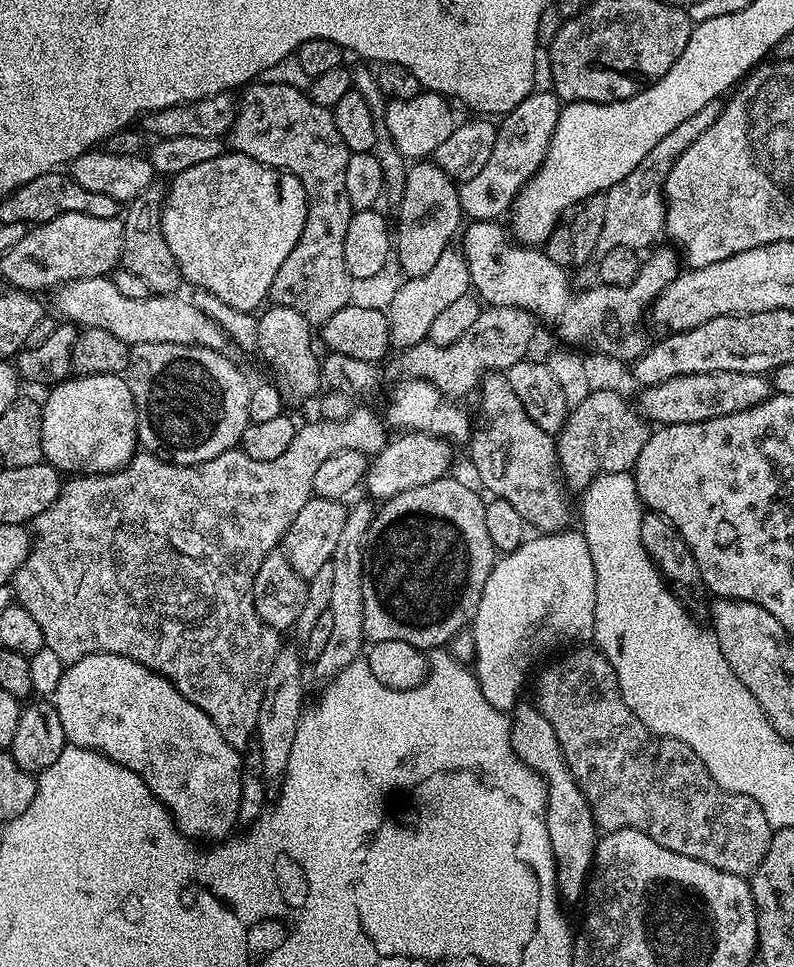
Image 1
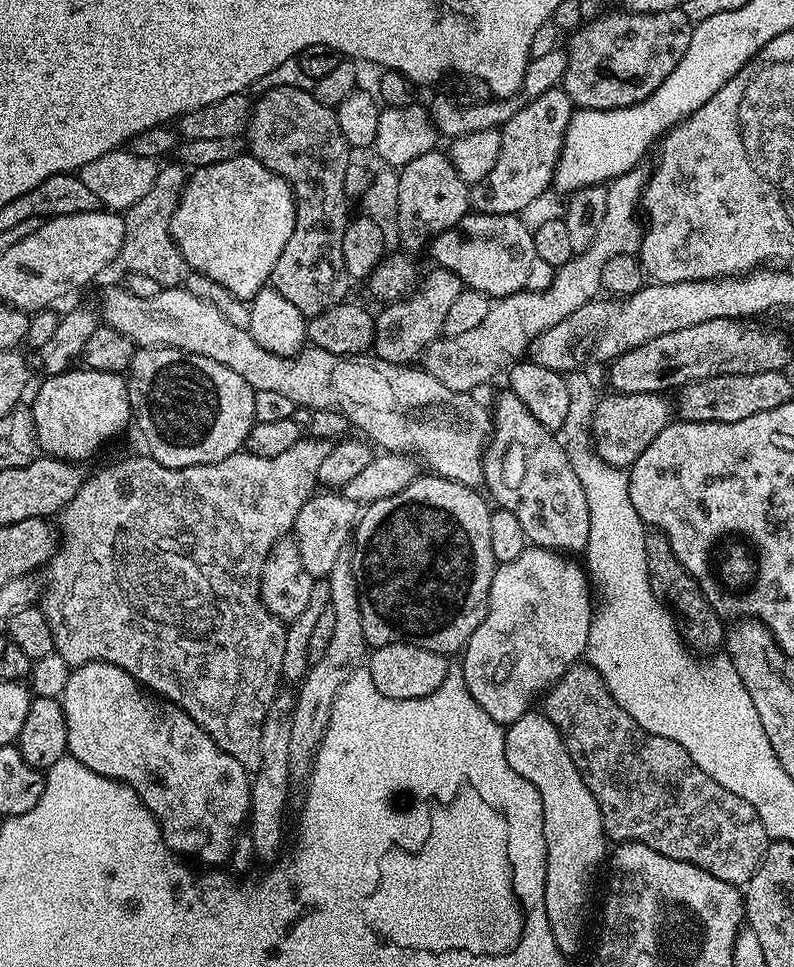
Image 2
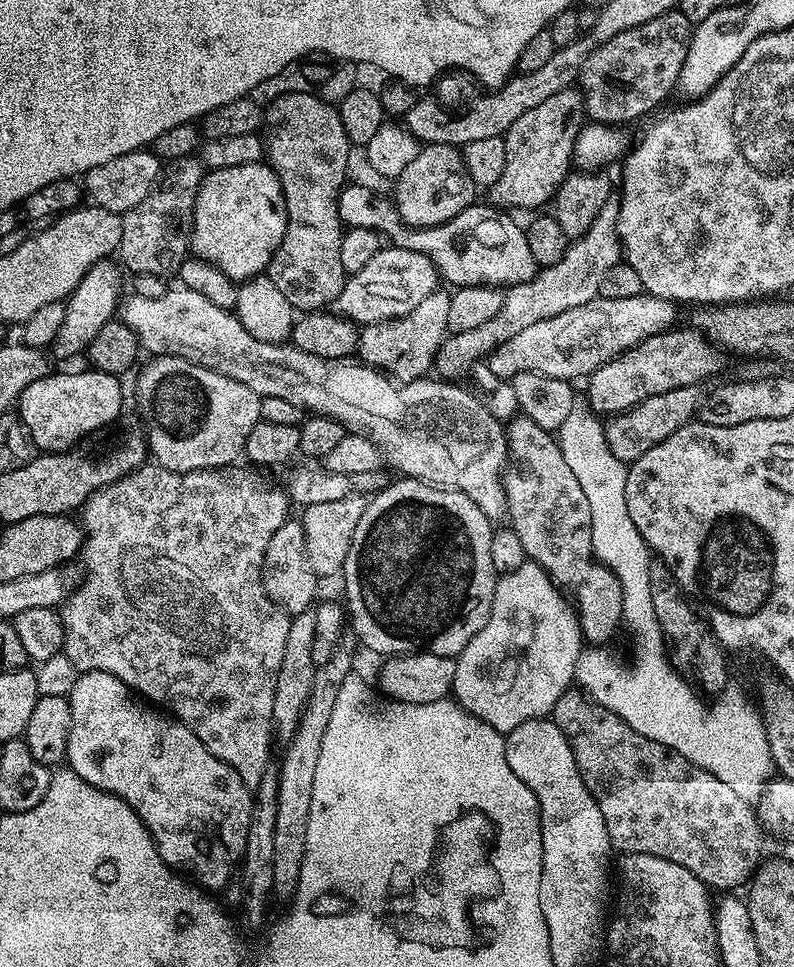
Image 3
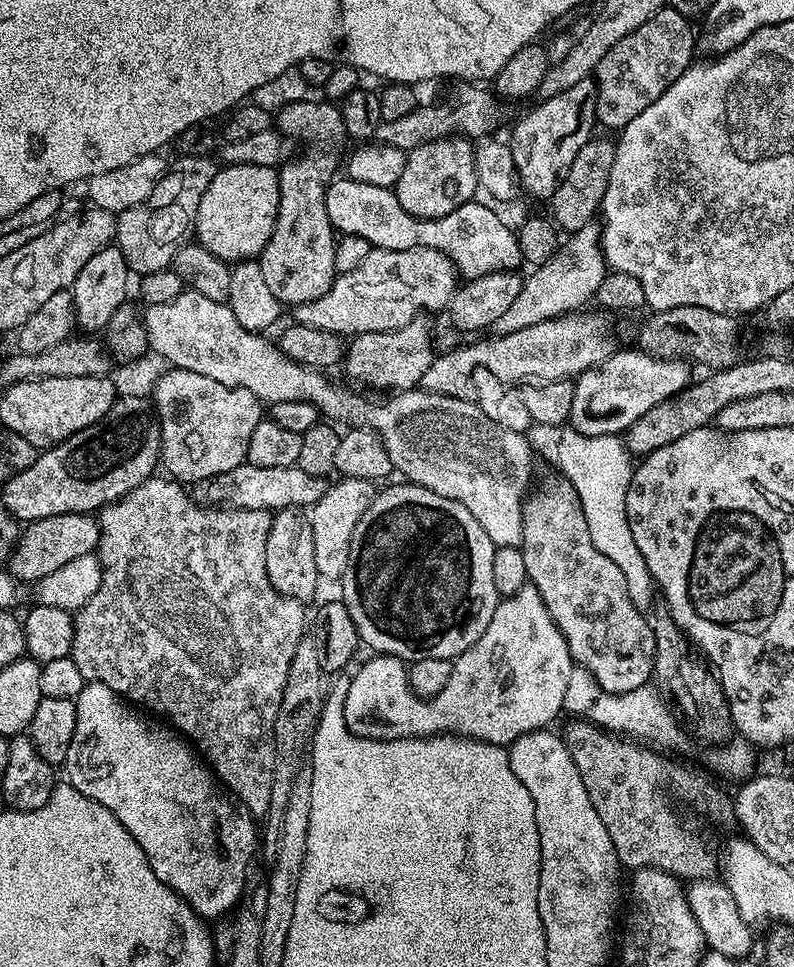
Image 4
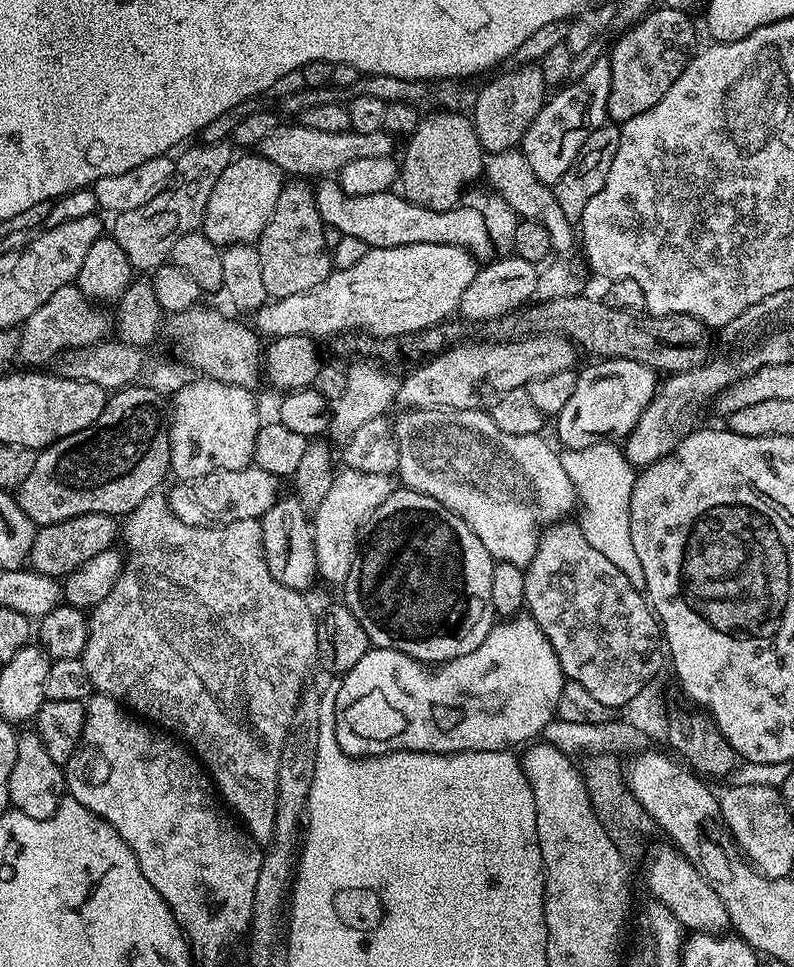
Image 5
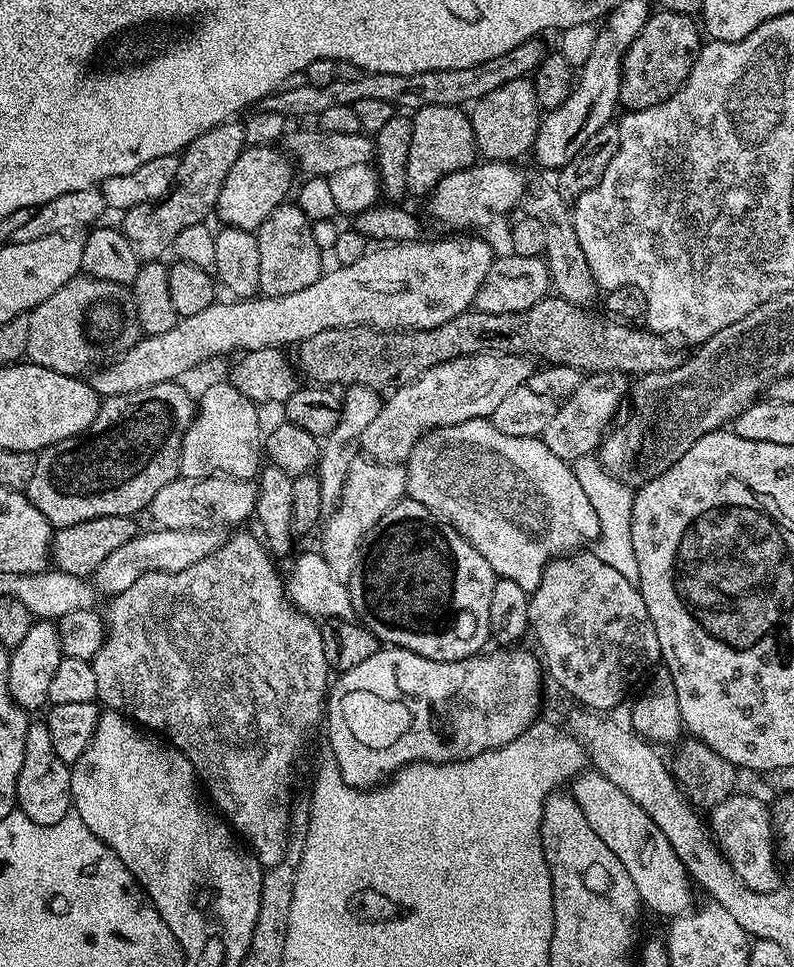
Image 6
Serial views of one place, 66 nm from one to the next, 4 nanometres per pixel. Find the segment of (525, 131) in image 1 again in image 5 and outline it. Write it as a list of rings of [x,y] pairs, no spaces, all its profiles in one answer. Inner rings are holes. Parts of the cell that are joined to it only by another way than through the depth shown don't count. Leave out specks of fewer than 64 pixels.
[[[601,58],[593,62],[590,70],[586,70],[586,74],[565,83],[545,99],[537,117],[530,123],[529,129],[518,145],[519,151],[524,153],[526,162],[530,162],[530,170],[543,184],[555,186],[562,178],[562,174],[566,174],[566,170],[570,170],[570,166],[578,158],[582,142],[590,138],[595,128],[600,128],[606,123],[611,93],[610,66],[607,59]]]

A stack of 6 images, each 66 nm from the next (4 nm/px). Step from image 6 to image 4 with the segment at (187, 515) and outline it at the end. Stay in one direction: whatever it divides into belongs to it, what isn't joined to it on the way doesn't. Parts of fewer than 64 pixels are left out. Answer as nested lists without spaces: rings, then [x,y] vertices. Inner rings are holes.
[[[243,463],[221,476],[214,476],[203,485],[204,496],[209,505],[245,508],[246,510],[279,510],[282,508],[307,509],[318,502],[330,487],[322,476],[311,476],[306,470],[295,466],[254,466]]]

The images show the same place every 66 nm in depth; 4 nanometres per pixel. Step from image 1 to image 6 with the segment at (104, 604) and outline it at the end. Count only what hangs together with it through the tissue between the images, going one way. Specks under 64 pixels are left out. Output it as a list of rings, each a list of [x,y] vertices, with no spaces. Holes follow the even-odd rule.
[[[237,531],[223,541],[213,556],[194,562],[181,572],[147,572],[134,582],[125,592],[113,595],[108,601],[106,611],[106,635],[104,645],[90,662],[94,670],[94,679],[98,681],[98,700],[105,709],[120,712],[131,718],[141,728],[169,740],[173,747],[187,754],[189,760],[212,760],[200,762],[204,768],[202,774],[218,778],[205,782],[203,787],[210,794],[213,807],[228,821],[233,831],[238,833],[253,850],[263,867],[272,867],[284,859],[285,842],[288,835],[288,818],[292,804],[290,784],[294,764],[310,731],[319,718],[321,721],[330,680],[330,669],[322,645],[322,636],[317,621],[299,609],[293,607],[288,599],[283,577],[276,576],[272,569],[273,557],[269,549],[259,539],[255,540],[248,532]]]

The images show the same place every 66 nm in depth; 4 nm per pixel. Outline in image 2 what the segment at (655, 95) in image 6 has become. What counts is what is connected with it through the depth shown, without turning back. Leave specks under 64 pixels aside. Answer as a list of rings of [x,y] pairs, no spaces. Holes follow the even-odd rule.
[[[683,8],[662,10],[661,12],[637,12],[629,14],[627,11],[608,12],[597,20],[589,19],[587,23],[571,33],[569,44],[566,44],[568,65],[562,81],[564,93],[572,99],[577,109],[614,110],[615,108],[629,108],[654,94],[666,78],[670,78],[670,70],[682,62],[682,54],[690,46],[693,24],[686,18]]]

